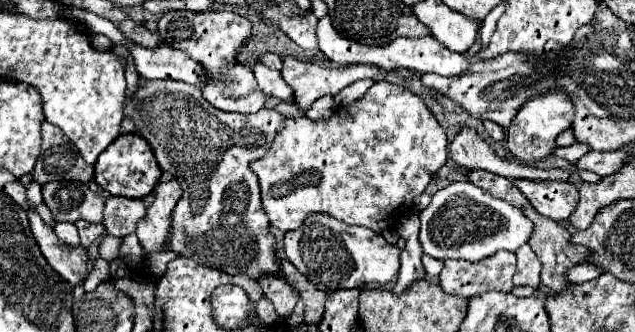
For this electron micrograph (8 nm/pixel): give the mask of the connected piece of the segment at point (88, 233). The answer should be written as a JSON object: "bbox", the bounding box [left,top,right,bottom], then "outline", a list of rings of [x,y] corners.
{"bbox":[75,220,105,247],"outline":[[[78,220],[75,225],[77,225],[80,243],[84,247],[89,247],[98,236],[105,232],[103,223],[93,224],[85,220]]]}

